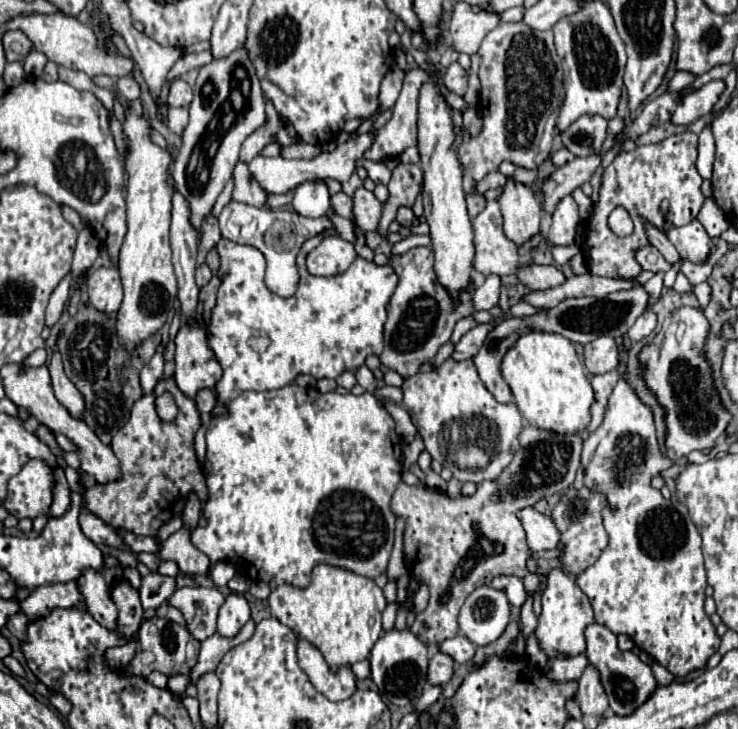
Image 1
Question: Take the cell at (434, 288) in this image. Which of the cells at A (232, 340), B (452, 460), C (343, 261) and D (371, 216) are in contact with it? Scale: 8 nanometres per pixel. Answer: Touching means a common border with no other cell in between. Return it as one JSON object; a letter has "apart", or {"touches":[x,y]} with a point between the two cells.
{"A":{"touches":[387,304]},"B":{"touches":[413,374]},"C":"apart","D":"apart"}

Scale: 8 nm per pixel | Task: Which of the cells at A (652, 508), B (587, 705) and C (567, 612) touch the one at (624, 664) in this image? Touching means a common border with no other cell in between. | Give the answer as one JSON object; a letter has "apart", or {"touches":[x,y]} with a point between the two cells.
{"A":{"touches":[607,627]},"B":{"touches":[602,684]},"C":{"touches":[584,636]}}

